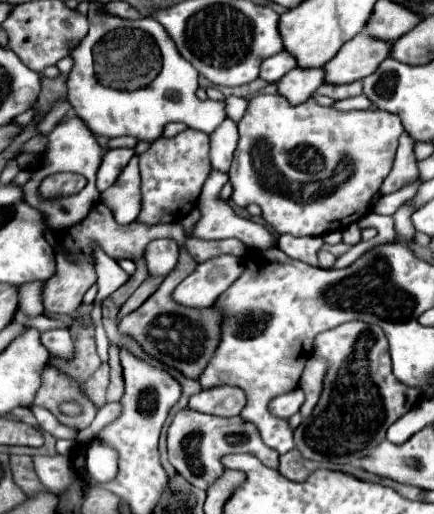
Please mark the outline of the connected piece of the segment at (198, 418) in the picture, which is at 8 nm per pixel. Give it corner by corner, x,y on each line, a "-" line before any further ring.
182,409
176,413
168,427
168,461
184,479
188,479
192,485
200,489
208,489
208,485
216,477
220,477
220,473
224,473
222,465
224,455
246,451
258,451
260,461
264,465
274,465
274,469
278,469
280,455
268,445
264,445
256,425
242,417
214,417
192,409

